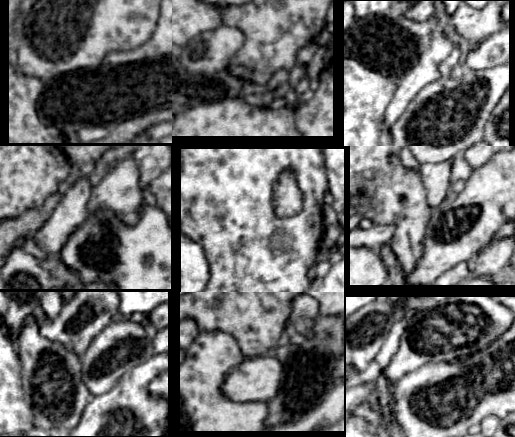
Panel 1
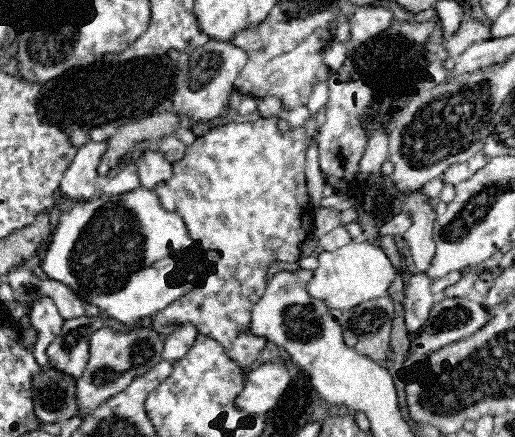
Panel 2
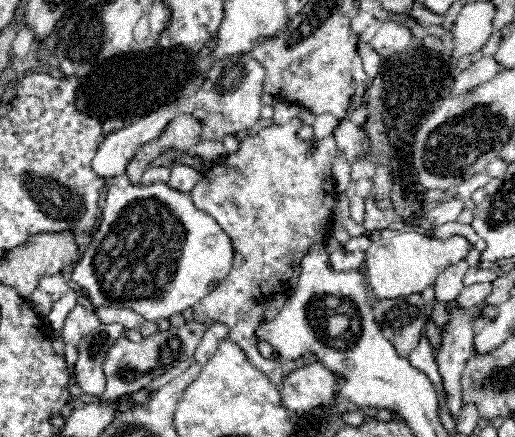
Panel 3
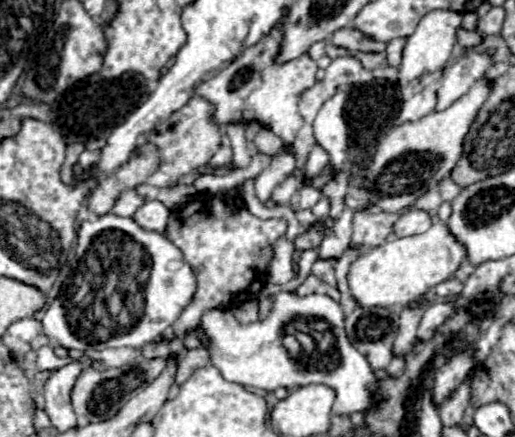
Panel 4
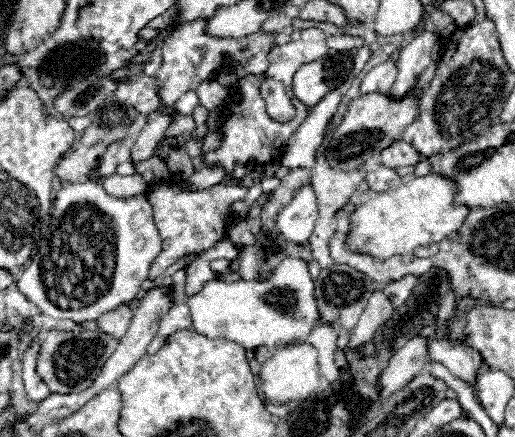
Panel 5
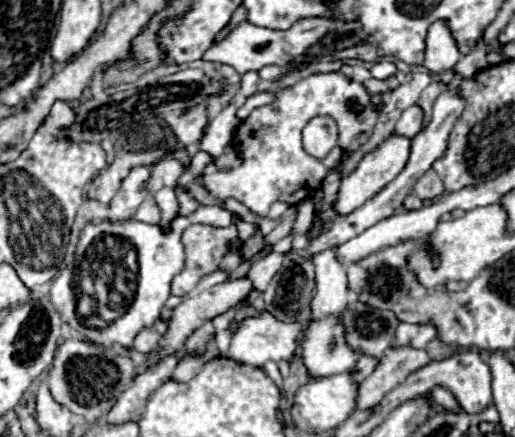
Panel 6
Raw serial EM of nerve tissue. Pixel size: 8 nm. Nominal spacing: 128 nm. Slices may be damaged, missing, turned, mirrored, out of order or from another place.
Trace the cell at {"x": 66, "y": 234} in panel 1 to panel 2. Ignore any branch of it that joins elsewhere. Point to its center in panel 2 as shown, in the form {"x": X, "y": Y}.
{"x": 80, "y": 183}

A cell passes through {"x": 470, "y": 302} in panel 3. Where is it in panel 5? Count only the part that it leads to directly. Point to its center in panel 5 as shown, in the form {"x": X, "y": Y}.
{"x": 398, "y": 291}

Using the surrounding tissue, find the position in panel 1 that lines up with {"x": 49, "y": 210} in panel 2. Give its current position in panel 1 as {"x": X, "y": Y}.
{"x": 48, "y": 208}

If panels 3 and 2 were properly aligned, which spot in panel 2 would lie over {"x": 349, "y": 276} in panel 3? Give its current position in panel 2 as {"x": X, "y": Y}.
{"x": 319, "y": 279}

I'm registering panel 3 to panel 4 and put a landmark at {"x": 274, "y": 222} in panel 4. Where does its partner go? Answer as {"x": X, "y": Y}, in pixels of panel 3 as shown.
{"x": 308, "y": 202}

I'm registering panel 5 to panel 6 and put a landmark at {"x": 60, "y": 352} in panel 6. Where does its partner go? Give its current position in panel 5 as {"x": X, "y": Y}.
{"x": 38, "y": 341}

